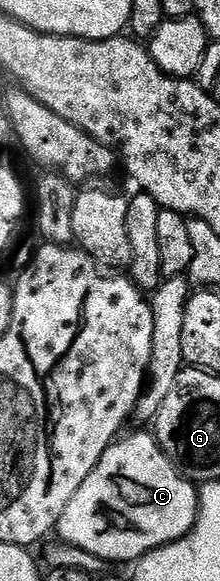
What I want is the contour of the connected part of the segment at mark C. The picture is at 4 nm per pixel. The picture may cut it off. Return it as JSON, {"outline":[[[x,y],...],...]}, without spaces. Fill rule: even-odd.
{"outline":[[[147,432],[126,437],[116,440],[107,448],[97,467],[93,467],[89,479],[85,479],[77,495],[69,499],[69,507],[65,507],[57,526],[60,542],[81,547],[81,551],[89,551],[89,555],[97,555],[108,563],[135,563],[147,553],[181,539],[191,532],[199,514],[198,488],[176,469],[154,436]]]}

